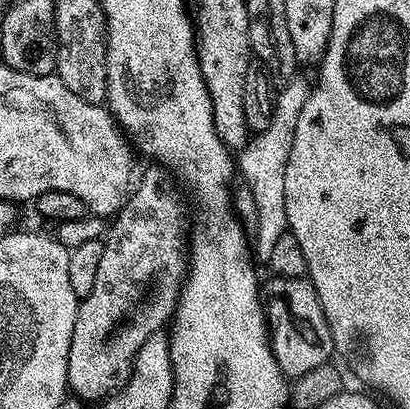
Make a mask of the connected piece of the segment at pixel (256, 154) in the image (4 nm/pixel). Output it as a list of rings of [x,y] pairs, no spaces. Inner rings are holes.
[[[304,75],[295,76],[284,82],[276,90],[273,114],[267,131],[256,134],[239,153],[239,177],[251,191],[251,195],[255,195],[257,208],[257,234],[252,234],[251,237],[251,253],[258,262],[261,260],[261,263],[269,262],[276,240],[279,239],[279,235],[286,233],[289,227],[283,199],[283,175],[287,175],[287,159],[291,155],[291,143],[295,139],[295,123],[299,123],[299,111],[303,111],[307,103],[310,88],[311,81]]]

